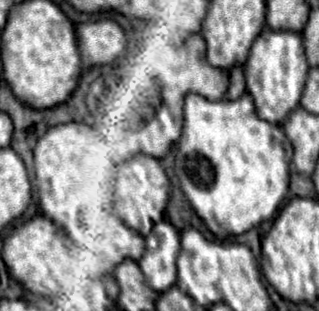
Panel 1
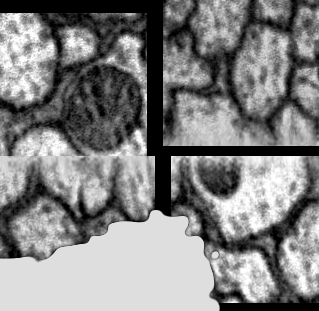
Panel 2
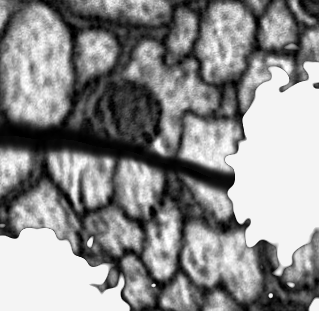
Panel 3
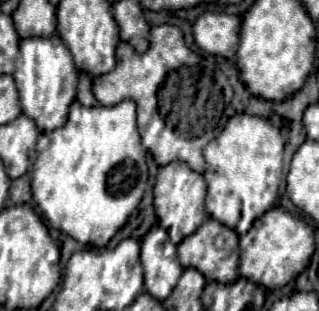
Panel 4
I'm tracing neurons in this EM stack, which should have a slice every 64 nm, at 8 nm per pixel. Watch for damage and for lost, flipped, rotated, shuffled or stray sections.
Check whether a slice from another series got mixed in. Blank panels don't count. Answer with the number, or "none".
none

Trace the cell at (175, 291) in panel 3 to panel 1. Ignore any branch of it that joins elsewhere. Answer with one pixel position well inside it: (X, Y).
(171, 303)

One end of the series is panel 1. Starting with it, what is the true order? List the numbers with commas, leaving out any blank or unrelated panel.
1, 4, 3, 2

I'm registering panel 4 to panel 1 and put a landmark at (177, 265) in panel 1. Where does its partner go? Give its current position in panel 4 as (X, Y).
(143, 273)

